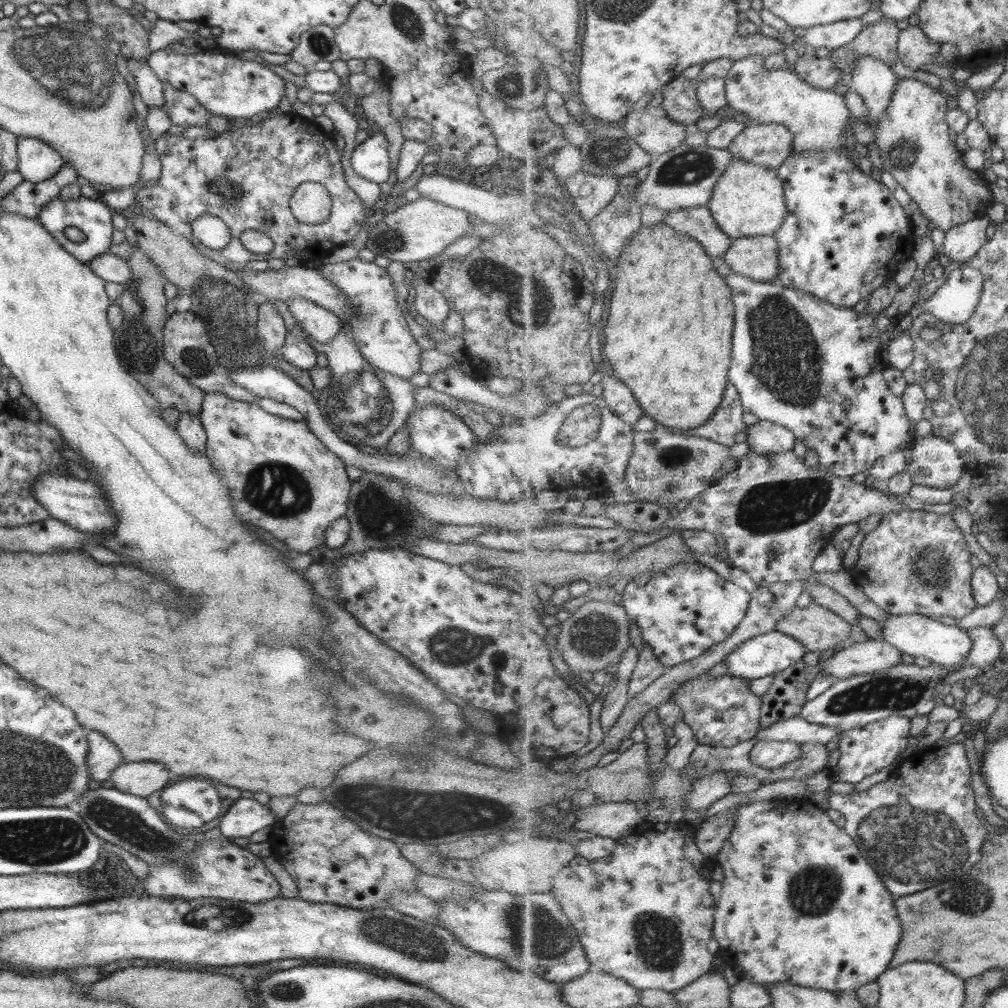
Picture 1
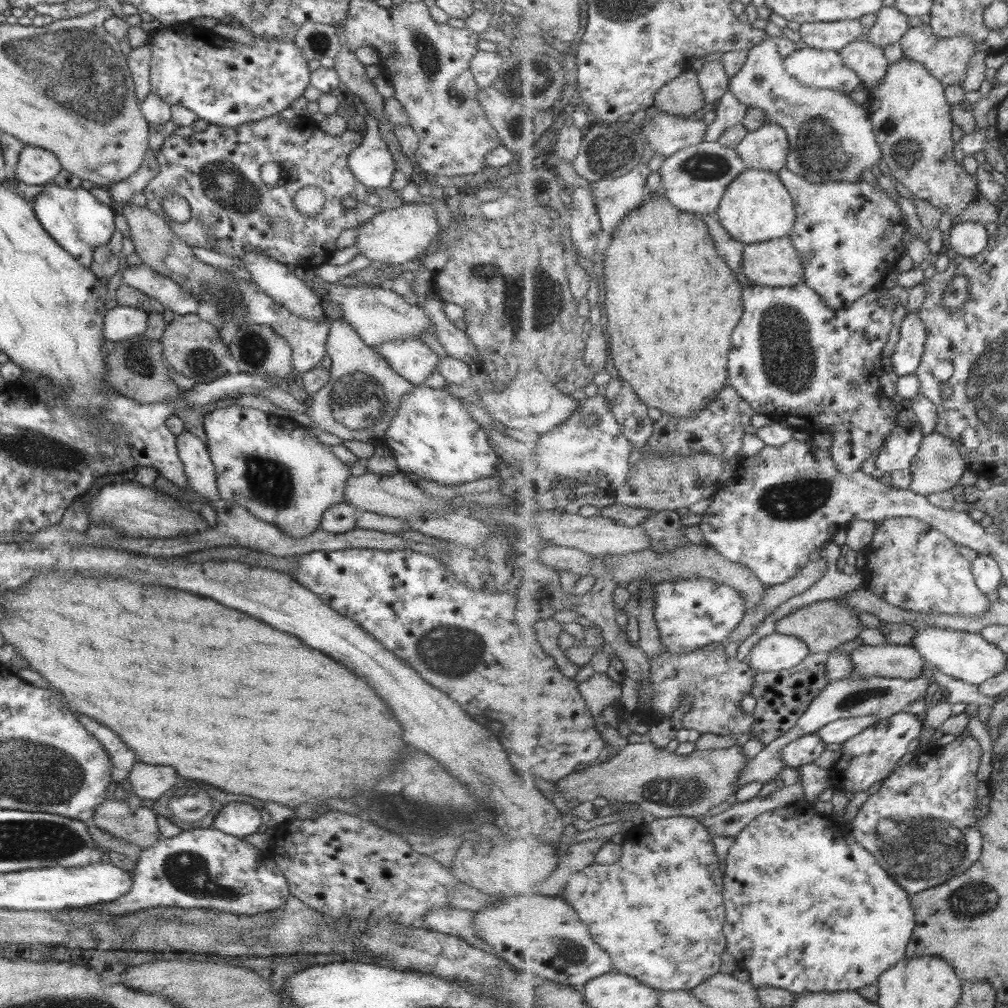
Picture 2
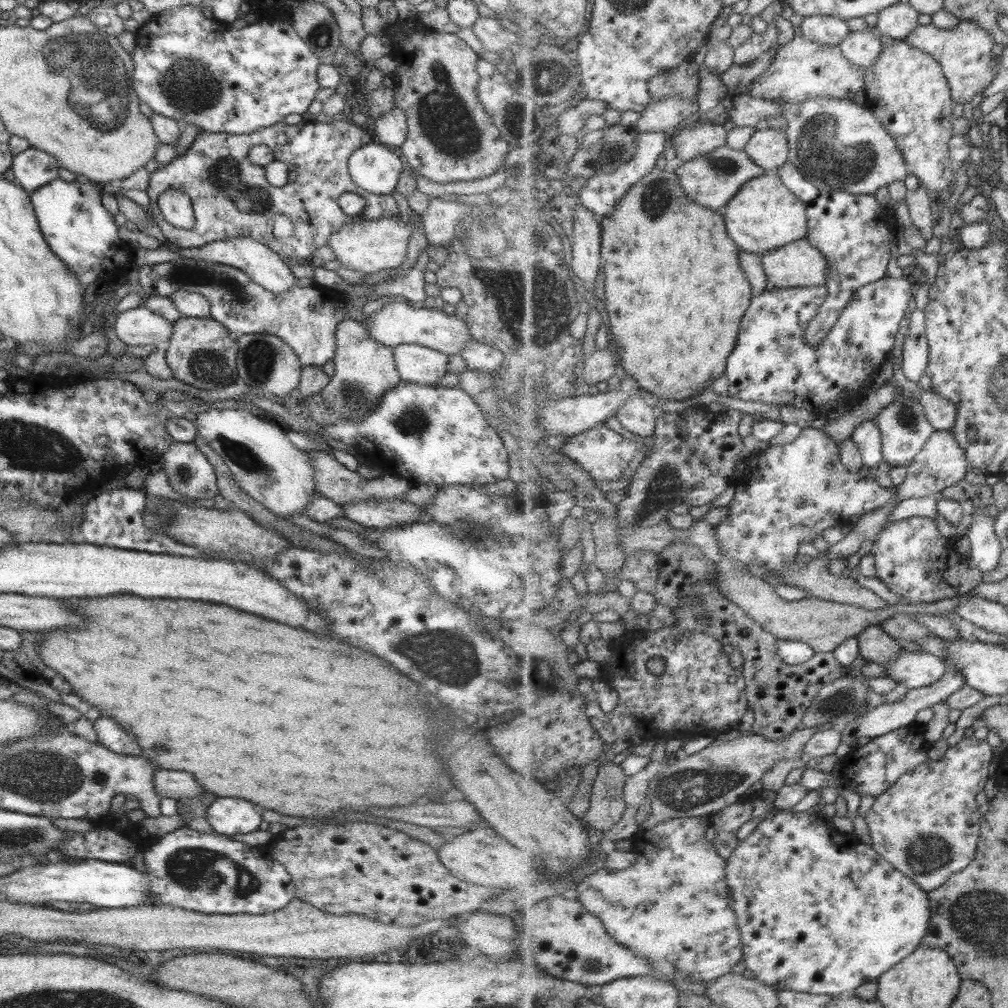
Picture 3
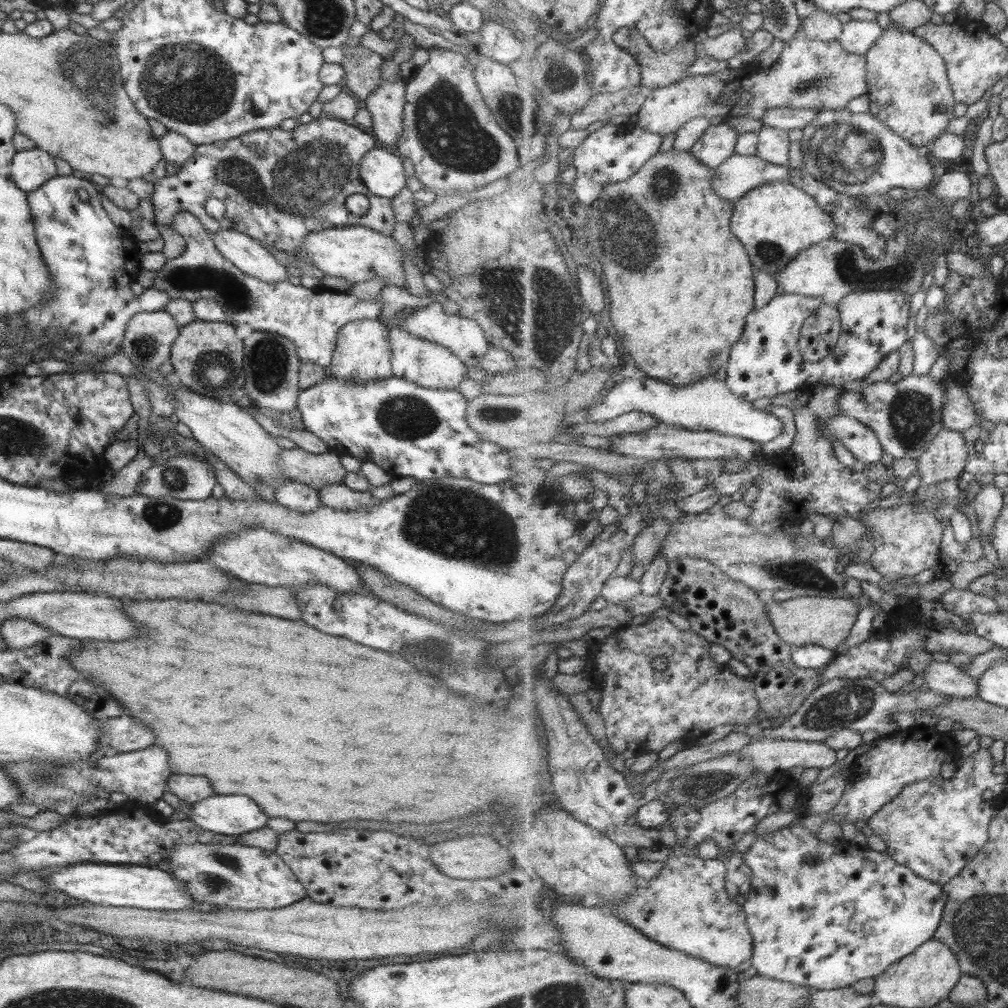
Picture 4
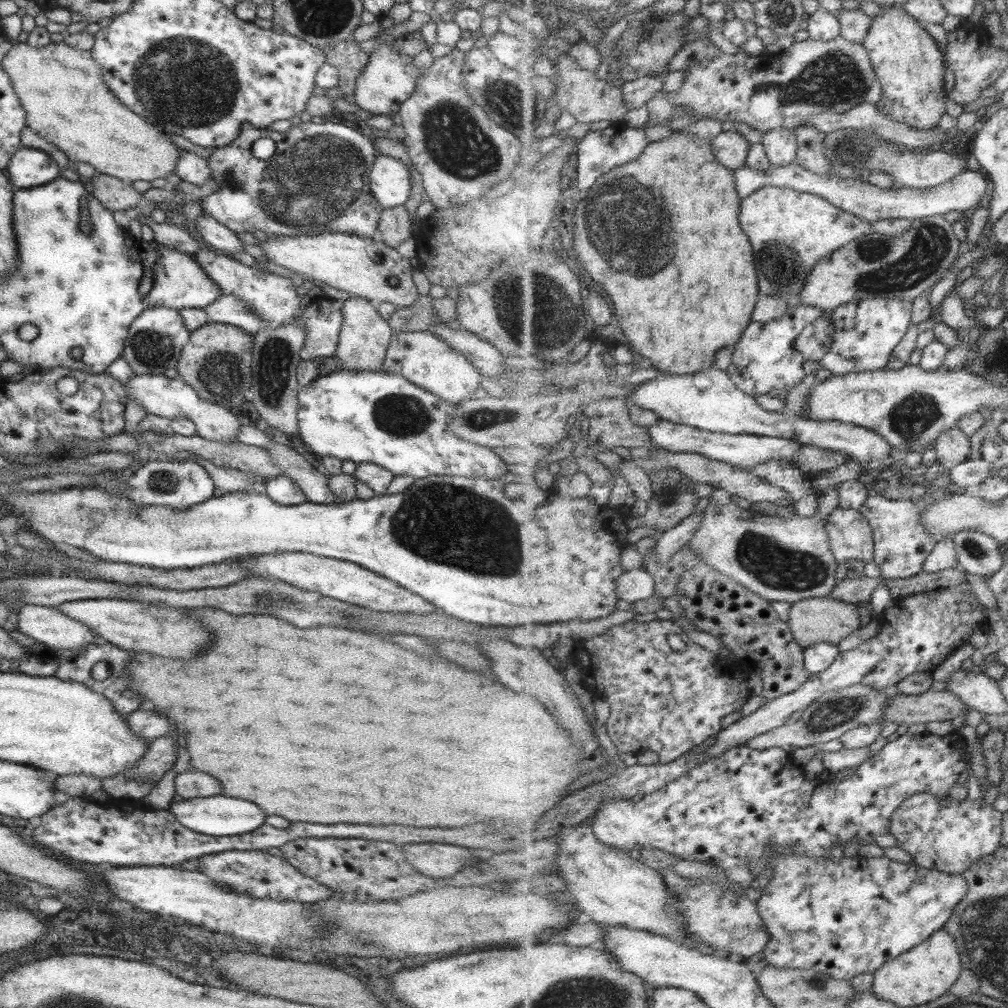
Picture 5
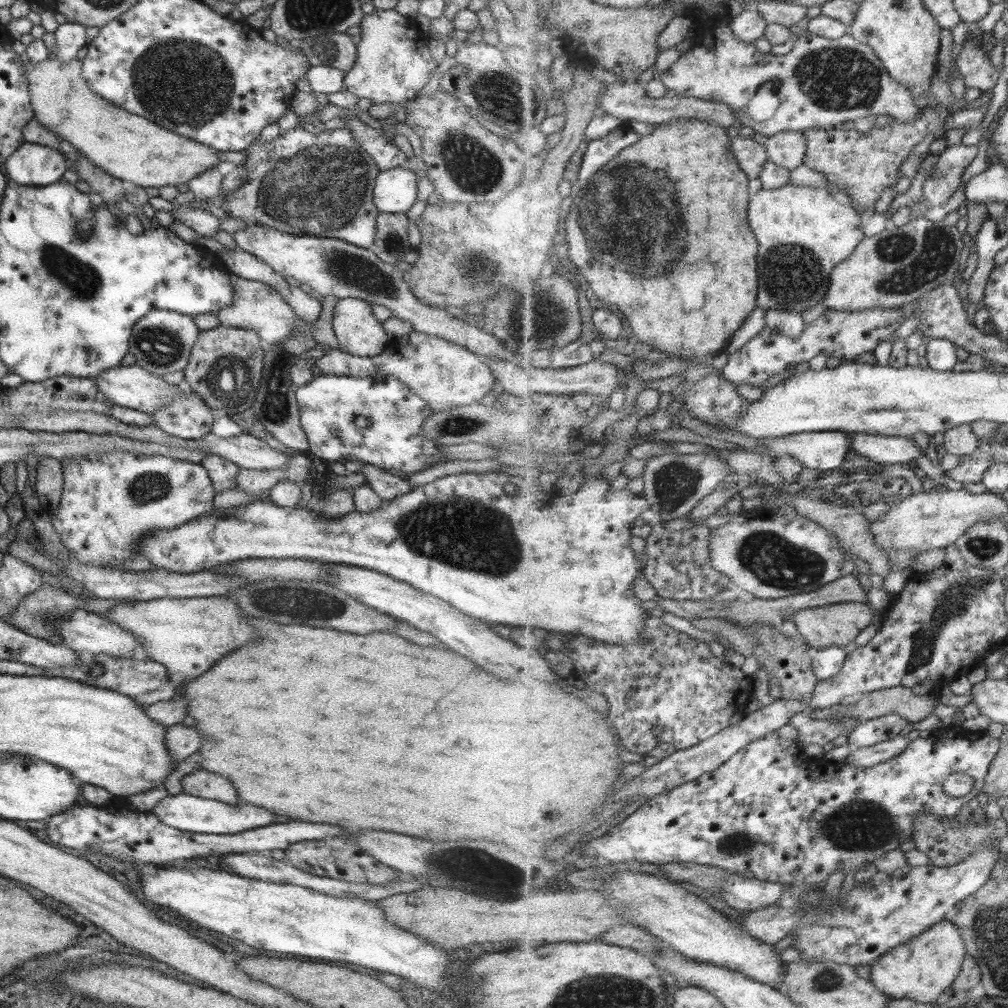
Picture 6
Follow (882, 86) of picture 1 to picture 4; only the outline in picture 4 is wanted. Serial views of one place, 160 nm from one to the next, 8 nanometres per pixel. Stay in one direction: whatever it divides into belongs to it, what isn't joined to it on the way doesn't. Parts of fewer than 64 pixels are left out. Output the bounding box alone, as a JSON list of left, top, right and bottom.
[840,19,884,56]

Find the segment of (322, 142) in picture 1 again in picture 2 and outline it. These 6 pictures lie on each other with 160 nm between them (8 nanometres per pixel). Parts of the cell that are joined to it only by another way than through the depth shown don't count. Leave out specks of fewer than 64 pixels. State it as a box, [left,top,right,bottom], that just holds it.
[143,114,403,268]

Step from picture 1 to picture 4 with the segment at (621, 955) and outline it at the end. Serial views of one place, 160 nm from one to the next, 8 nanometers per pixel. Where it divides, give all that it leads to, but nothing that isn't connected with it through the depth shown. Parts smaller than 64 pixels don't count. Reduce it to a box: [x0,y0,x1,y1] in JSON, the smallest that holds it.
[612,841,754,969]

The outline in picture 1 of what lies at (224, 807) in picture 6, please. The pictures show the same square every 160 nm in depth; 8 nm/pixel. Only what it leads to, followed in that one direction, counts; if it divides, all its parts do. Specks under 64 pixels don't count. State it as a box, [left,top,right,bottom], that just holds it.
[217,798,277,838]

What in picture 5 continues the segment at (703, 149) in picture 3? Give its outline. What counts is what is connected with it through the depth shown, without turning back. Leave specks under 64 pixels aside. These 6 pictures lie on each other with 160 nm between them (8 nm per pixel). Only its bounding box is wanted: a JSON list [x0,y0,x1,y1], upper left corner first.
[711,128,750,170]

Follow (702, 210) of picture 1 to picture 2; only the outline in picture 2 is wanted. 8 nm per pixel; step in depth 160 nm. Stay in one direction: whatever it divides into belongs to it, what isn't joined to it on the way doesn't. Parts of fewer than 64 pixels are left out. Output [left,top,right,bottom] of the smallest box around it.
[697,215,746,274]

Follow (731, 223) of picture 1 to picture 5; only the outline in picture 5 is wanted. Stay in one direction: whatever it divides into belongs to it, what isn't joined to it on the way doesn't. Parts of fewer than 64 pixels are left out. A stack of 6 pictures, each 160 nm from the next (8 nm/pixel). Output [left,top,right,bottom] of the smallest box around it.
[740,186,873,304]

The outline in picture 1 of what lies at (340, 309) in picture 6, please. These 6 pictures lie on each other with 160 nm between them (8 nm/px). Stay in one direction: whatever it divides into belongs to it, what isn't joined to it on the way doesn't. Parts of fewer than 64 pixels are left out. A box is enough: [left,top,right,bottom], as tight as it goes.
[303,327,417,448]

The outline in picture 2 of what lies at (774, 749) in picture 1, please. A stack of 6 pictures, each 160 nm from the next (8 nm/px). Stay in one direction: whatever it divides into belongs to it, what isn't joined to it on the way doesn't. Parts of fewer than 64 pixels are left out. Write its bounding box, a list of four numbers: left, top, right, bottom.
[782,734,827,769]

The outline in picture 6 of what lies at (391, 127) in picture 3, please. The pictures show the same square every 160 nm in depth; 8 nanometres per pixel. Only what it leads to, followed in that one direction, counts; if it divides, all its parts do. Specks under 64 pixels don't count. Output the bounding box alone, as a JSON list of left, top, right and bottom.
[343,9,436,104]

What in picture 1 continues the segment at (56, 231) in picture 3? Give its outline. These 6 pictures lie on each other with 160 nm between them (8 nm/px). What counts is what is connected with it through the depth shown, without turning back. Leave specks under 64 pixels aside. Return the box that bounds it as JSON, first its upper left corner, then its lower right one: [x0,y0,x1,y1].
[38,197,114,263]

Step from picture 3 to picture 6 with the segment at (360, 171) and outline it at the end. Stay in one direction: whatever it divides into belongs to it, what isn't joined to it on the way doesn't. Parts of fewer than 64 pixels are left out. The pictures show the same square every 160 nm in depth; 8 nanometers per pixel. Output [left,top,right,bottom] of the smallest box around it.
[372,166,418,214]

